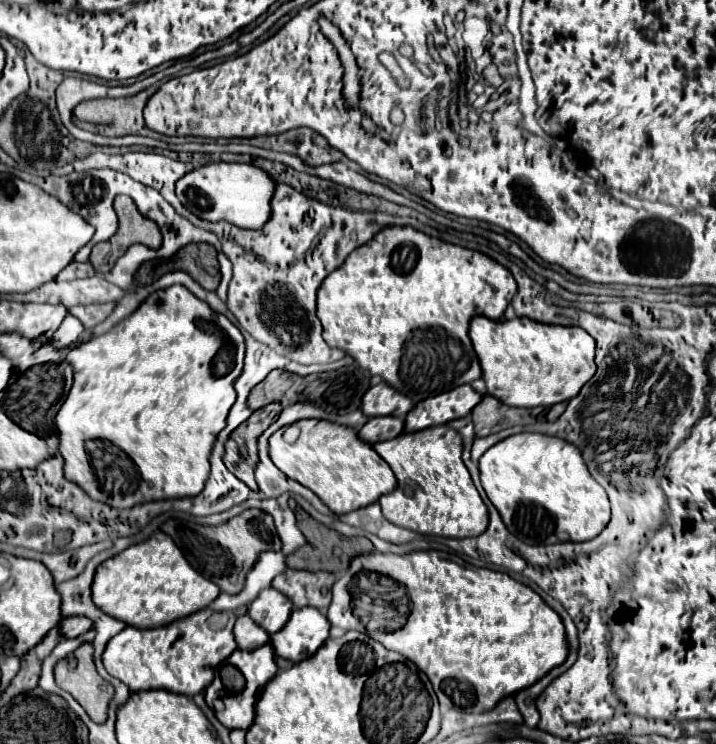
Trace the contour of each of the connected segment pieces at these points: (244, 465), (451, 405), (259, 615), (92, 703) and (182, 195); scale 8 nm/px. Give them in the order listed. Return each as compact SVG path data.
M270 403L262 409L256 409L238 429L232 431L232 435L226 441L226 453L224 453L224 465L242 479L252 491L258 491L258 483L254 479L254 467L258 463L258 449L256 439L260 433L270 427L282 411L282 405Z
M460 385L452 391L434 395L430 399L422 399L416 407L406 415L404 431L420 431L434 425L444 425L452 419L460 419L468 415L478 403L482 395L476 393L470 385Z
M270 587L260 591L260 595L250 603L248 617L252 617L252 621L262 625L272 635L286 625L290 611L292 611L290 599Z
M80 645L70 657L58 661L54 667L56 683L68 691L90 715L92 721L104 723L108 701L114 695L114 689L104 681L92 661L92 645Z
M210 163L192 169L176 183L178 199L194 215L208 221L224 219L242 229L262 229L262 225L266 225L274 189L276 181L264 169L244 163Z

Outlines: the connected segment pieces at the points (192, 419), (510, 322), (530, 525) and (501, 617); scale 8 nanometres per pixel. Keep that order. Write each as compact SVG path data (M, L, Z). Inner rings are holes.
M174 285L168 289L154 291L146 301L140 303L140 307L126 317L122 323L114 325L108 333L100 337L92 337L86 343L74 345L74 349L68 351L70 365L74 367L74 385L60 407L56 415L56 425L58 425L58 437L60 437L60 453L66 461L64 465L64 475L66 479L78 483L92 499L108 503L110 507L132 507L144 501L156 501L156 499L174 499L174 497L190 497L198 495L204 489L204 483L210 473L210 451L212 443L216 441L216 435L226 427L226 417L236 401L236 391L234 391L234 381L242 373L242 361L244 361L244 337L240 329L222 313L216 313L210 309L210 305L202 299L198 299L192 291L188 291L182 285Z
M476 315L470 321L470 339L480 359L488 395L512 407L538 407L568 401L596 371L596 343L582 327L546 325L526 317L492 321Z
M518 433L492 445L478 461L480 481L506 529L520 541L560 543L594 539L610 521L606 491L590 477L574 445L544 433Z
M370 551L370 553L360 553L350 561L350 567L342 573L340 579L336 579L334 587L332 587L332 603L328 607L328 621L336 627L342 627L344 631L362 631L370 637L374 637L374 641L382 643L386 649L396 651L400 655L404 655L408 661L412 661L422 673L426 673L426 677L430 679L434 693L440 701L440 705L456 709L456 711L464 711L464 713L484 713L490 711L502 697L506 695L514 695L520 689L526 689L530 685L534 685L540 677L544 677L552 667L564 663L566 655L568 655L568 645L566 645L566 633L564 633L564 625L560 615L550 609L542 597L538 593L534 593L530 587L522 585L520 581L512 579L506 573L496 573L490 569L480 569L474 567L466 561L462 561L460 557L448 553L448 559L440 557L438 551L412 551L406 555L394 555L394 553L380 553L380 551Z

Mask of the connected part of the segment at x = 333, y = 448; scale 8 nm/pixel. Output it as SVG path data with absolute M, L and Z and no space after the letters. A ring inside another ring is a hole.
M302 419L296 425L300 427L300 437L294 443L284 441L284 427L270 437L270 459L290 479L312 489L334 513L366 507L394 489L396 477L392 469L374 453L370 443L358 437L354 427L322 419Z

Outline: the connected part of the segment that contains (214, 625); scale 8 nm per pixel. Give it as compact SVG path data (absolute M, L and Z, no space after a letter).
M206 607L164 627L126 627L122 633L114 635L108 641L102 663L112 677L120 679L132 691L168 689L192 697L196 693L202 693L204 687L210 685L210 681L214 679L214 669L226 657L230 657L230 653L234 653L234 621L234 613L220 613Z

